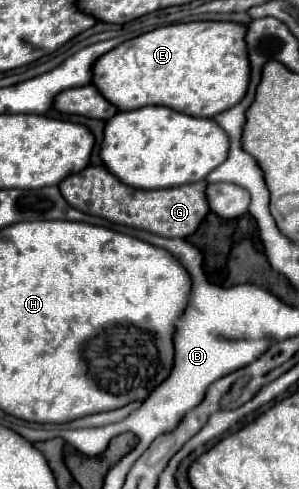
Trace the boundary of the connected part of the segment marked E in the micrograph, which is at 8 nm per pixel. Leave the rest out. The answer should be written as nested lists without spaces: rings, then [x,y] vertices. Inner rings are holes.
[[[195,21],[159,27],[129,39],[99,57],[93,65],[93,85],[97,85],[103,95],[109,95],[109,103],[117,103],[121,111],[143,105],[165,105],[193,117],[215,117],[239,103],[247,93],[251,67],[245,35],[247,25],[233,21]]]

